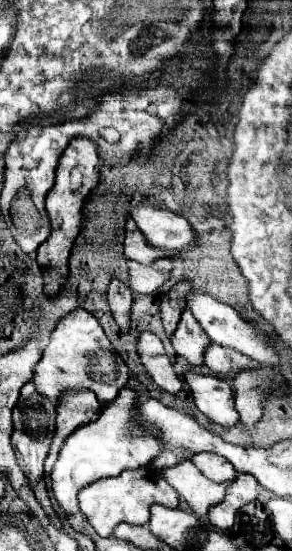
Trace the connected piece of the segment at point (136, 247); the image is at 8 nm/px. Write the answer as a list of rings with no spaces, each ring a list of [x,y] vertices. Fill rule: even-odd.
[[[128,217],[126,219],[126,239],[124,239],[124,255],[132,261],[150,265],[154,259],[158,257],[172,257],[174,251],[158,251],[158,249],[150,249],[150,245],[146,245],[146,239],[142,237],[140,229],[134,225],[134,221]]]

